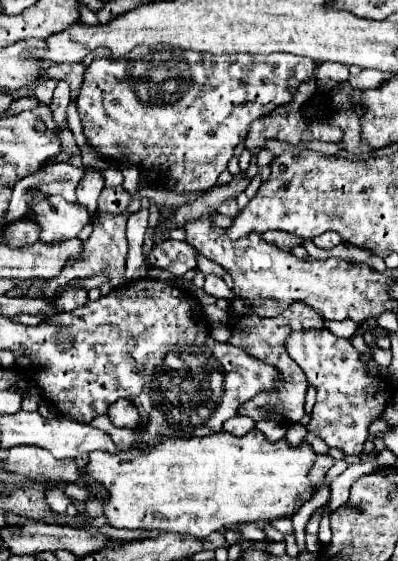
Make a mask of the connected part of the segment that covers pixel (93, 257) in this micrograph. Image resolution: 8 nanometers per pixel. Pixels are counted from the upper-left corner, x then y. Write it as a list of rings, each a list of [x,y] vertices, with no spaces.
[[[95,214],[95,218],[93,218],[93,234],[85,242],[83,254],[77,260],[67,262],[67,266],[61,270],[61,274],[57,278],[51,278],[51,280],[45,282],[45,286],[43,286],[45,294],[51,298],[61,286],[71,282],[73,278],[93,276],[93,274],[99,274],[99,272],[109,274],[113,288],[123,286],[125,284],[123,270],[125,270],[125,258],[127,258],[127,242],[125,242],[125,222],[127,220],[125,218],[127,218],[127,214]]]

